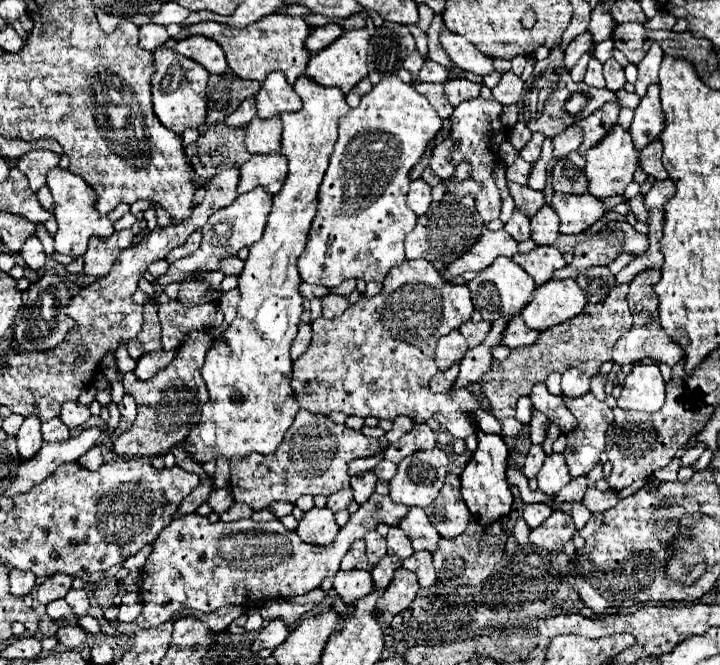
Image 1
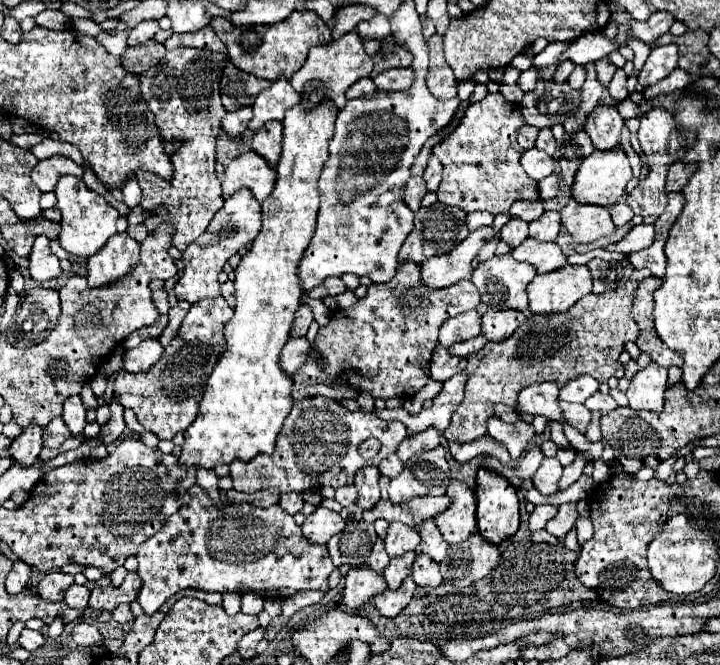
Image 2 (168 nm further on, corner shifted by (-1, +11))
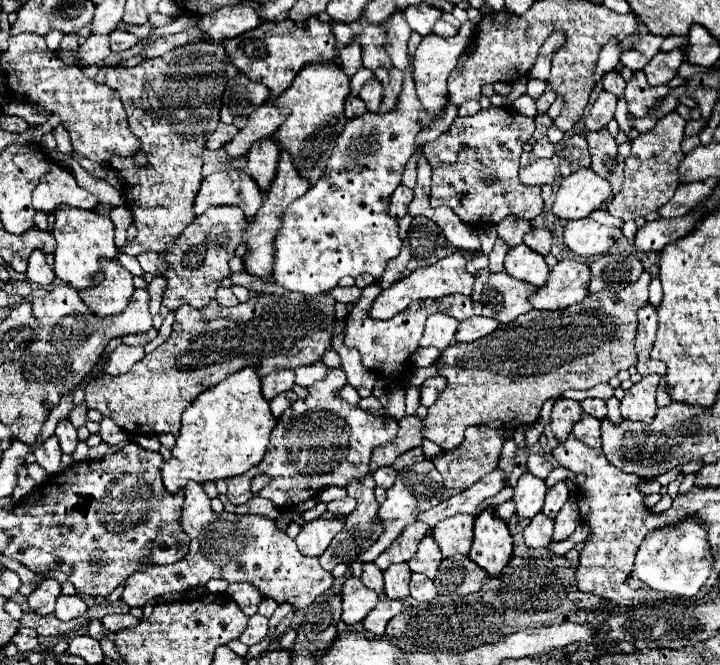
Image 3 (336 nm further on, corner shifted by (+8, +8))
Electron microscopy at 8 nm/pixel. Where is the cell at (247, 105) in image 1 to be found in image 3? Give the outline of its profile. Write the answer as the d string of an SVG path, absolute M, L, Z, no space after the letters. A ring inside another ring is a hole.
M221 122L221 124L217 126L217 130L213 132L213 136L209 136L207 148L209 148L209 150L219 150L219 148L223 148L237 132L239 132L239 130L237 130L235 126L227 126L227 124Z

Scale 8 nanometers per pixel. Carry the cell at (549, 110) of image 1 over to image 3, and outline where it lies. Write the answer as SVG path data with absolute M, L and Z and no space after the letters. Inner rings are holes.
M547 114L535 116L535 134L533 134L533 138L539 140L539 138L547 136L547 130L549 130L551 126L553 126L553 120L551 120Z

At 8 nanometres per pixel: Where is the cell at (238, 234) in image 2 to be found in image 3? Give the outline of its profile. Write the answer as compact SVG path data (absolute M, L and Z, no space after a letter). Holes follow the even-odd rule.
M209 208L203 216L195 218L177 238L175 238L175 246L167 250L165 256L169 256L171 260L167 260L169 270L162 274L167 280L165 286L165 294L163 294L163 304L169 310L175 310L183 304L189 304L193 308L205 308L213 298L215 298L215 290L221 286L221 280L227 278L231 274L229 268L229 260L235 256L235 250L239 244L243 244L243 232L247 230L247 220L241 208Z

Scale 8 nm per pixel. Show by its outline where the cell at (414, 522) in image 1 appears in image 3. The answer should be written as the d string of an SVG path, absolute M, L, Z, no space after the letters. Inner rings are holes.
M425 536L419 544L419 550L417 554L409 560L409 568L411 572L419 572L419 574L425 574L429 580L435 578L437 574L437 568L441 564L443 556L439 552L439 546L435 544L433 536Z

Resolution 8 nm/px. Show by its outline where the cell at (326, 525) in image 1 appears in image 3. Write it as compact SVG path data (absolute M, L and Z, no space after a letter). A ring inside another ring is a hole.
M333 518L333 520L311 520L307 522L299 536L295 538L297 542L297 548L301 554L307 554L307 556L321 556L327 546L331 544L331 540L343 530L343 524L341 520Z

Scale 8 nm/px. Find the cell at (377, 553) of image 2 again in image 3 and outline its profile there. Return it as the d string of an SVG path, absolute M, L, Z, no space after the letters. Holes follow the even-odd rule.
M367 562L367 564L363 566L361 582L363 582L367 588L375 590L379 596L383 596L383 572L381 572L373 562Z

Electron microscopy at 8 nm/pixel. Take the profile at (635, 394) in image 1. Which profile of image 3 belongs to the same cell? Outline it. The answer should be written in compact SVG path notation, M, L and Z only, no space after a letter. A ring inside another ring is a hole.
M649 374L641 378L637 384L633 384L631 390L625 392L625 398L621 400L623 420L639 420L639 422L651 424L657 412L655 392L657 392L659 380L661 380L659 374Z

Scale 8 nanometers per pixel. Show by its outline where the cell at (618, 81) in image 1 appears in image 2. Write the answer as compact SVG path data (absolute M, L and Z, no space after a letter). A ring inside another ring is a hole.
M622 67L616 69L616 73L614 73L614 77L612 77L610 85L608 85L608 91L610 91L610 95L612 95L614 101L620 101L620 99L628 97L628 89L626 89L626 73L624 73Z

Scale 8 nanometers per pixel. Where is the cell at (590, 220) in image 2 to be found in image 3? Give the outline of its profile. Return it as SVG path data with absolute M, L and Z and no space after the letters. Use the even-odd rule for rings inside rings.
M591 218L569 220L565 226L565 244L579 256L599 256L611 250L611 246L623 236L621 228L603 226Z

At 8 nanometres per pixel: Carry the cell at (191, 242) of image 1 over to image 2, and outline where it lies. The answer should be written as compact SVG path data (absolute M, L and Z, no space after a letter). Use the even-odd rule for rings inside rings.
M178 47L172 51L166 51L162 63L154 65L152 69L144 71L140 75L140 89L144 99L148 101L150 111L156 115L156 125L160 129L160 135L164 141L182 141L182 145L172 153L172 165L174 165L174 177L172 181L160 181L160 177L152 177L152 173L138 173L136 179L142 187L142 209L151 211L152 214L144 221L148 233L155 231L163 220L172 221L176 225L176 237L172 239L172 245L184 251L204 229L208 227L210 219L214 213L220 209L224 203L222 199L222 187L220 181L216 179L214 171L214 147L216 147L216 137L220 133L220 119L224 117L226 109L220 103L220 73L224 71L224 65L228 63L228 55L224 53L210 53L204 49L188 49L188 47Z

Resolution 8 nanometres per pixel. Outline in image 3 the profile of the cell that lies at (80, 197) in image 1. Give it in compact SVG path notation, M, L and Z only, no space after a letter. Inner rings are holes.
M71 206L57 208L55 212L55 228L53 236L57 240L55 248L55 276L69 286L73 286L77 292L93 288L93 276L101 268L101 258L115 258L117 246L113 242L113 222L107 216L99 216L95 210L79 210Z

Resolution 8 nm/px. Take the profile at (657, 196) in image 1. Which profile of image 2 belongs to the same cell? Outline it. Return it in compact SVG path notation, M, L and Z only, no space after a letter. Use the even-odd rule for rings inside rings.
M684 161L672 163L668 169L668 179L666 179L666 191L680 191L688 183L688 169L684 169Z

